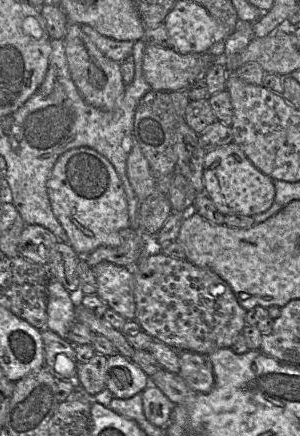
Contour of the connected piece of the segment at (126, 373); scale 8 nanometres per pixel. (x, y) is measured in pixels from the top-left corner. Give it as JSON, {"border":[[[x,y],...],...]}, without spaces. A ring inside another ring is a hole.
{"border":[[[115,353],[107,358],[106,388],[116,398],[128,399],[149,386],[150,377],[131,359]]]}

